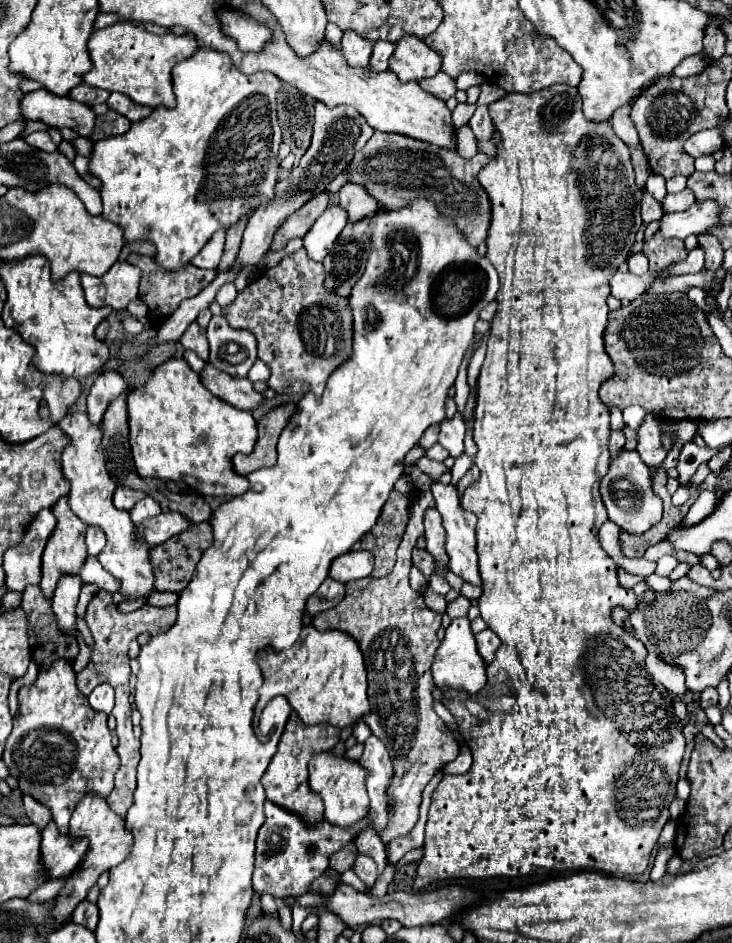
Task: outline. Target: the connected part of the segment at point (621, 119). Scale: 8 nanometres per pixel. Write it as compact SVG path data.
M626 104L626 106L622 106L620 110L616 110L616 114L612 116L610 124L612 124L616 136L618 136L628 148L636 148L636 146L640 146L640 144L638 144L638 132L636 132L632 120L630 120L630 108L632 108L632 104Z

